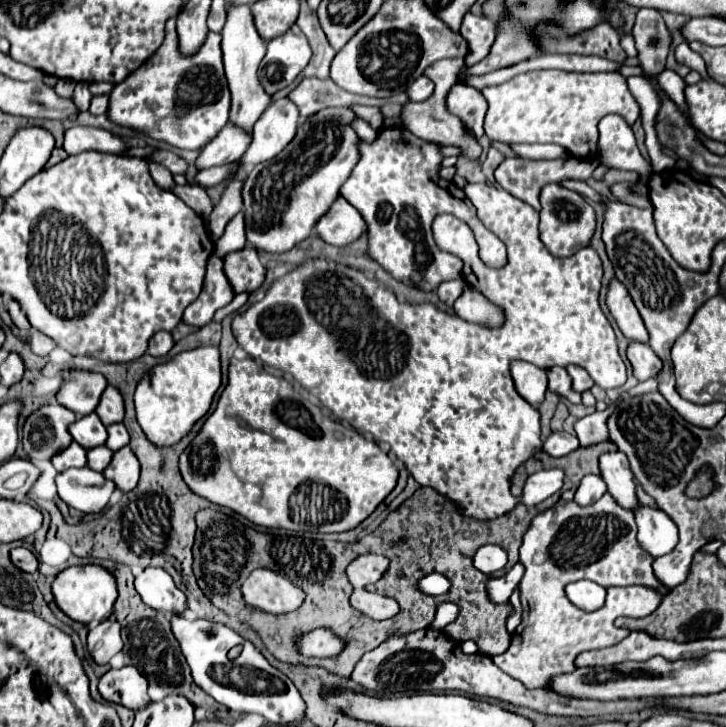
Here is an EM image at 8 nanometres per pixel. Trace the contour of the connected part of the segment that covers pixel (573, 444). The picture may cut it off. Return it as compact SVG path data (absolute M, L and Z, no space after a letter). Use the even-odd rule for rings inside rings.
M554 432L548 440L546 440L546 452L550 456L564 456L564 454L570 454L572 450L576 450L580 444L578 444L578 438L568 434L568 432Z

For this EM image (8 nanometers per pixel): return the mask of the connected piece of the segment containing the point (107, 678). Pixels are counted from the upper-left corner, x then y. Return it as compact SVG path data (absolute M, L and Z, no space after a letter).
M124 666L120 670L108 670L98 684L98 692L104 700L122 704L130 710L140 710L150 704L148 680L136 666Z

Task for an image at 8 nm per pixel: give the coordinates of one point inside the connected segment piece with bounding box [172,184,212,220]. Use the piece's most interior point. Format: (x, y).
(196, 197)

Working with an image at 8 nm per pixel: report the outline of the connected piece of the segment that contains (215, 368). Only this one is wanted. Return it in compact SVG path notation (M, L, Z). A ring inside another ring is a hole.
M216 346L182 352L172 362L156 366L150 372L150 382L140 382L134 394L136 418L146 438L158 448L178 444L210 410L220 378L220 350Z

